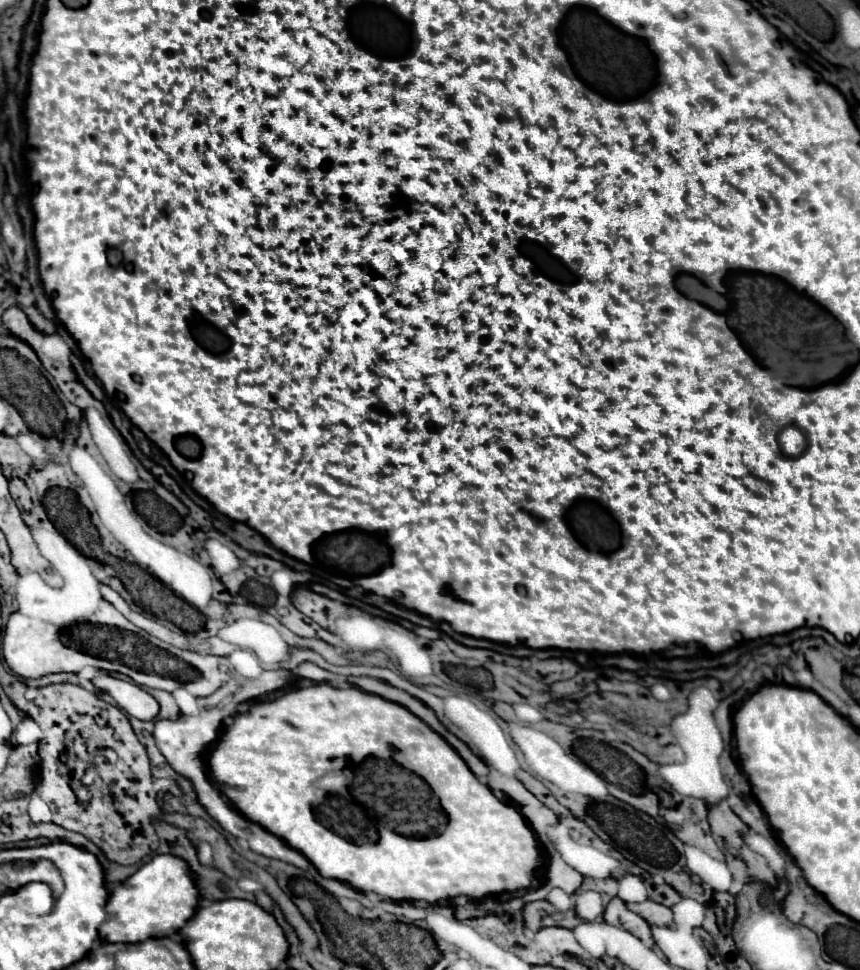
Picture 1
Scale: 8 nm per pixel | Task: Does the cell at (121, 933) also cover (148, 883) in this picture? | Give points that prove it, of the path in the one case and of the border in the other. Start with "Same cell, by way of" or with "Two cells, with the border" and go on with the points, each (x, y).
Same cell, by way of (132, 926)

